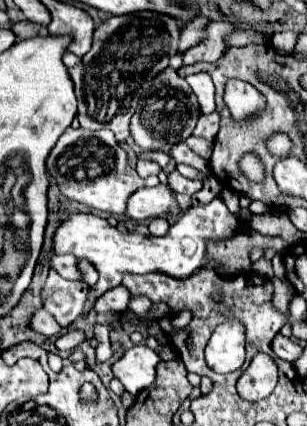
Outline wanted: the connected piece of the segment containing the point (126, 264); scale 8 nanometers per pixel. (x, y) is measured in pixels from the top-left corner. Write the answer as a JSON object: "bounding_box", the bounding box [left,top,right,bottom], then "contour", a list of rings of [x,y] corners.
{"bounding_box":[53,197,247,315],"contour":[[[215,197],[209,205],[191,207],[185,215],[171,225],[169,233],[163,237],[139,235],[139,233],[121,233],[117,227],[111,227],[105,219],[93,213],[73,213],[69,219],[61,221],[53,235],[53,253],[69,253],[77,259],[87,259],[99,273],[99,281],[93,285],[89,295],[89,303],[83,309],[83,315],[93,309],[93,303],[107,289],[117,287],[123,279],[123,273],[151,273],[161,271],[173,277],[189,277],[201,267],[211,267],[205,259],[205,241],[207,239],[223,239],[235,233],[245,231],[247,225],[237,221],[221,197]]]}

